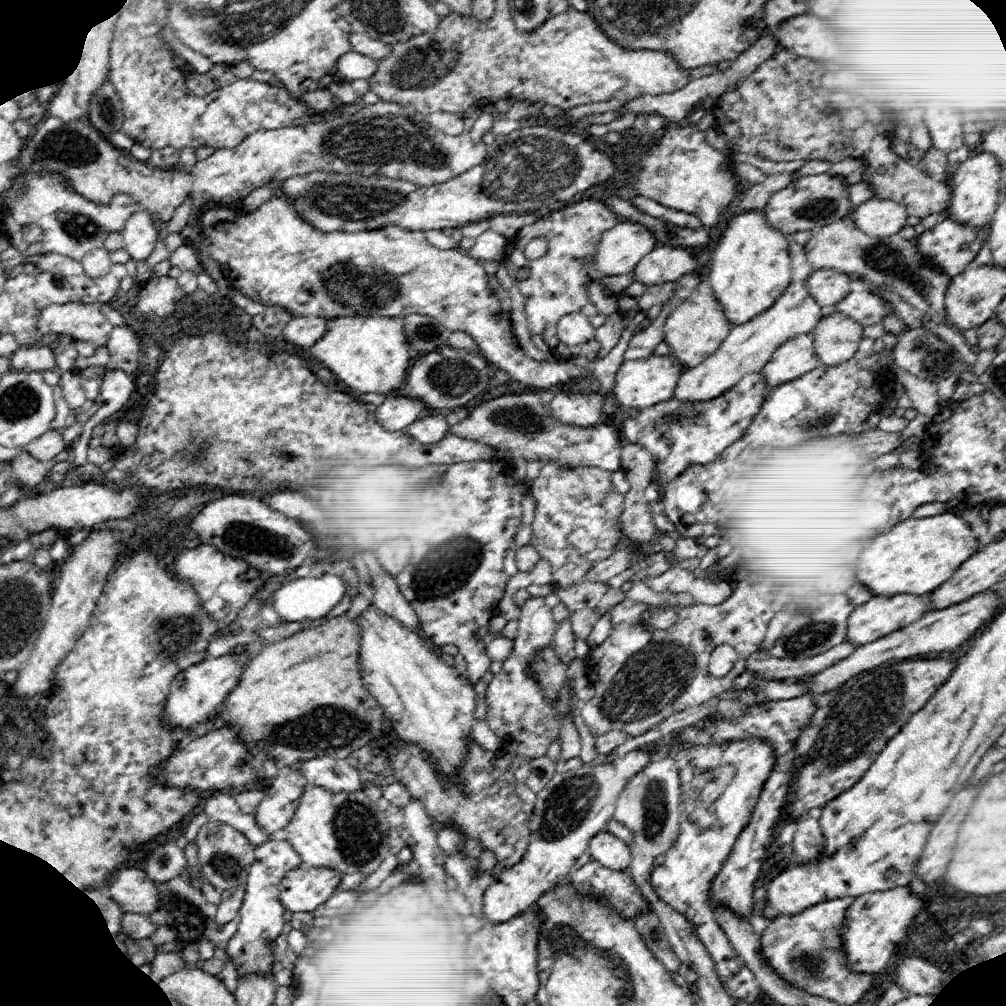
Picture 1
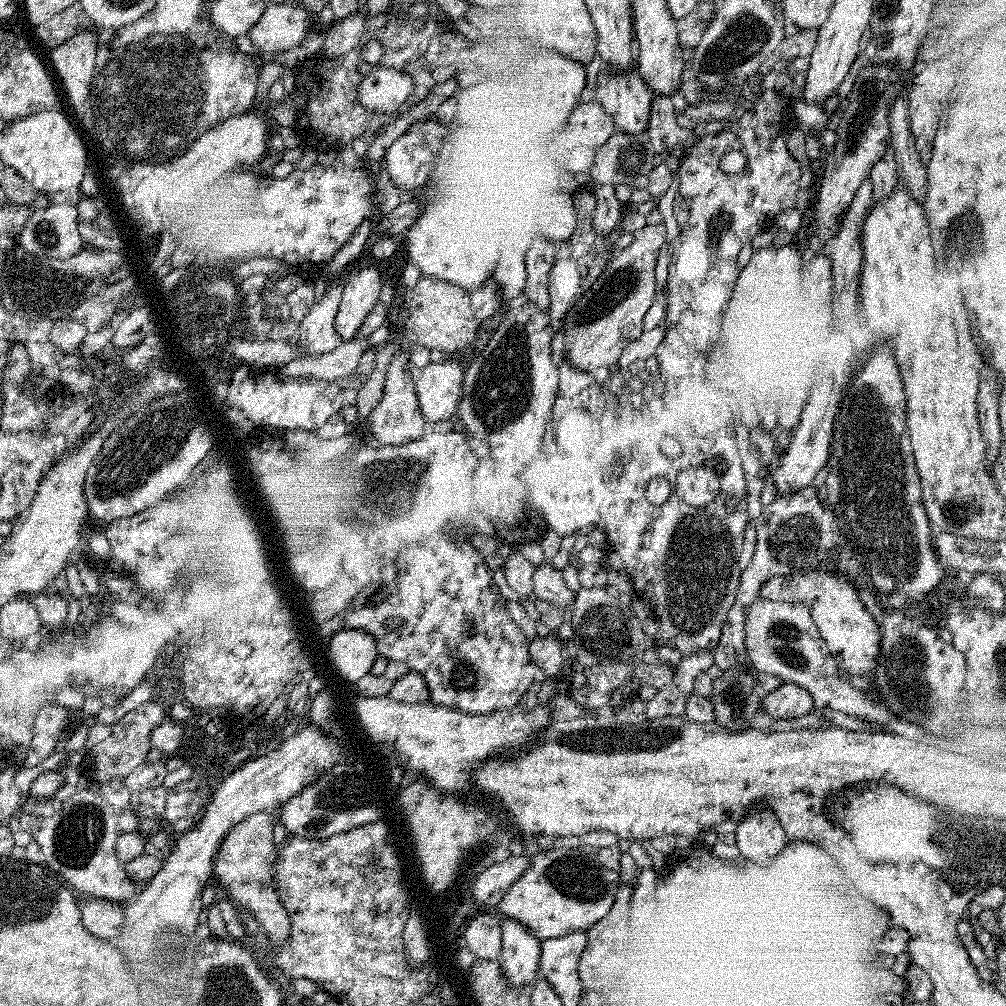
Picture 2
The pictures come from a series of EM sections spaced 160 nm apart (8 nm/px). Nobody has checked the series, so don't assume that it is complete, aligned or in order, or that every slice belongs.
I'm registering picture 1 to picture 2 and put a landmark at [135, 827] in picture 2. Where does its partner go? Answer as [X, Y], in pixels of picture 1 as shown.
[56, 446]

